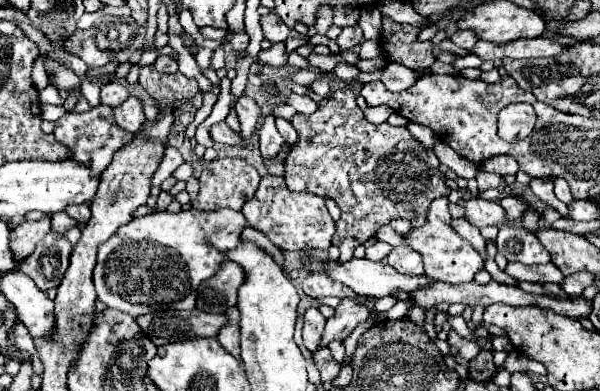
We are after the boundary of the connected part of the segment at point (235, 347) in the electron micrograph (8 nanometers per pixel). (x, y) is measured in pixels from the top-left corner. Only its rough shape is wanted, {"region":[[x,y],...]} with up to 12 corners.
{"region":[[225,309],[227,321],[217,339],[239,357],[239,309]]}

